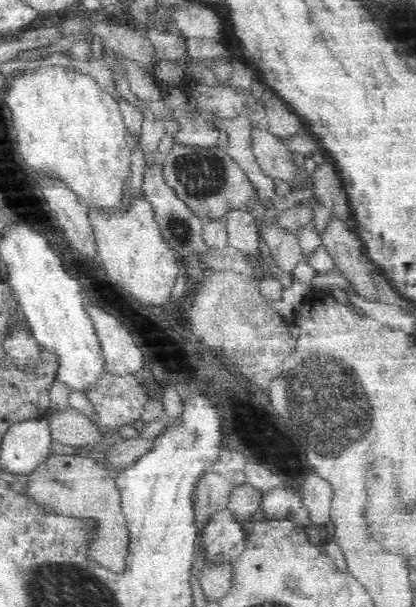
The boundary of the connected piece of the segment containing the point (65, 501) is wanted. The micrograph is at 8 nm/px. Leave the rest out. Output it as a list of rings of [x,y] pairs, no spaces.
[[[53,453],[37,466],[37,469],[30,474],[30,479],[24,488],[30,497],[35,497],[35,503],[44,507],[46,511],[55,515],[66,515],[81,520],[89,520],[89,526],[93,524],[92,538],[86,543],[88,559],[101,565],[103,569],[111,572],[123,573],[126,568],[126,561],[129,553],[129,530],[127,529],[126,517],[122,512],[122,501],[120,492],[116,484],[116,477],[111,476],[105,468],[98,462],[98,459],[89,457],[78,457],[74,454],[63,455],[63,453]]]

